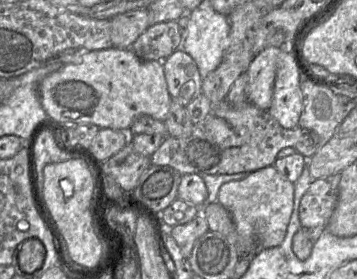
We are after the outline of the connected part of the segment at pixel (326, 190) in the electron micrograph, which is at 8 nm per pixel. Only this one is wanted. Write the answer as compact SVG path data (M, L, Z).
M340 174L312 181L299 206L303 228L327 226L338 202L339 183Z

